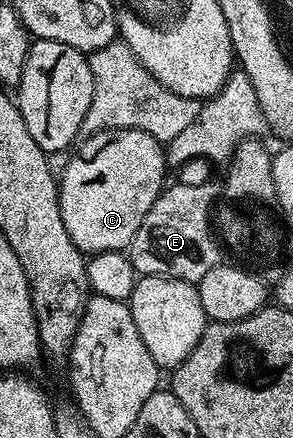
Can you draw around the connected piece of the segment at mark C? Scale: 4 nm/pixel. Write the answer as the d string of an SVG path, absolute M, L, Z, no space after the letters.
M106 128L81 139L72 154L64 173L58 176L66 234L85 254L127 249L138 234L138 226L142 226L142 218L166 187L165 149L142 130Z

